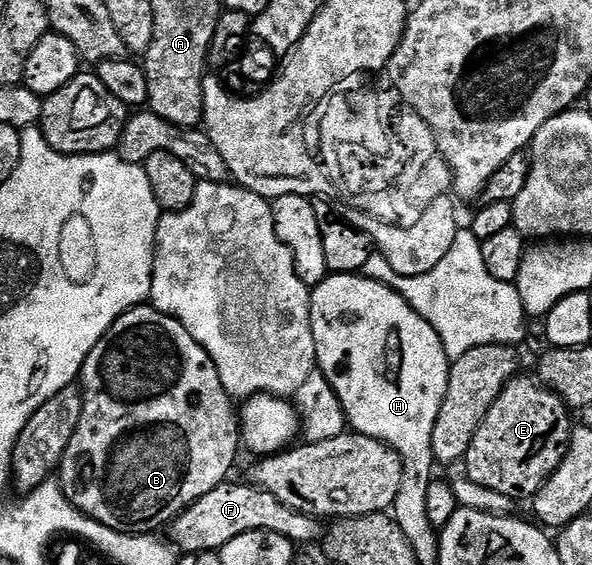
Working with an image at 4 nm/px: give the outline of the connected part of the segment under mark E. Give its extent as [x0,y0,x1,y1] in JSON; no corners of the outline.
[463,375,575,498]

